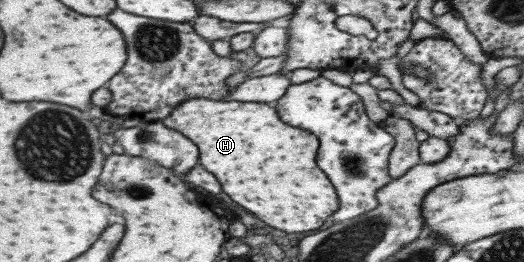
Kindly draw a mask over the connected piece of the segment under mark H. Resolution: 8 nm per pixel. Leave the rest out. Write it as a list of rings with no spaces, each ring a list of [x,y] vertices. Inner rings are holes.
[[[195,98],[183,102],[174,109],[164,120],[169,128],[182,132],[192,138],[202,152],[202,166],[216,174],[218,180],[224,184],[224,192],[254,212],[260,220],[274,228],[282,228],[284,232],[310,232],[318,230],[326,224],[326,220],[340,208],[340,200],[336,194],[334,184],[328,176],[318,168],[316,158],[320,150],[320,140],[316,134],[308,130],[300,130],[288,126],[280,120],[274,108],[261,102],[219,101],[216,99]]]

